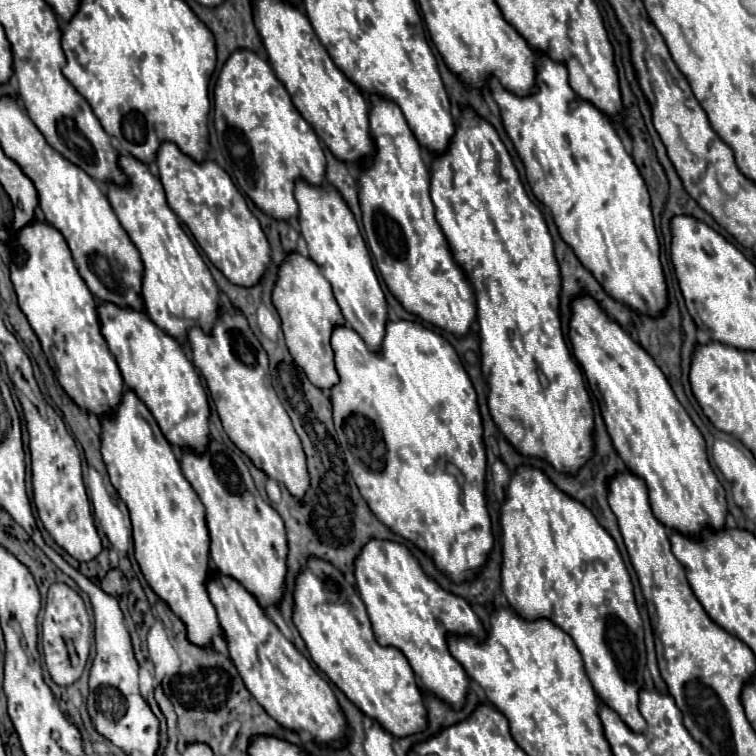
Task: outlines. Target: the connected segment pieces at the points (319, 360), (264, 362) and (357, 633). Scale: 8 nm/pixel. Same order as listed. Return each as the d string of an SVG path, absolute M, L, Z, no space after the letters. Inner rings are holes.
M289 254L279 268L279 280L273 290L273 304L281 316L285 342L293 360L303 368L313 386L319 386L319 390L331 390L339 382L339 376L329 340L333 330L343 326L345 320L331 292L331 284L325 280L319 266L311 258Z
M221 310L211 334L205 334L201 328L191 328L187 342L193 364L199 366L205 376L217 414L231 442L247 454L259 470L271 480L283 484L295 500L303 502L311 478L307 474L307 458L303 454L301 438L295 434L291 418L273 390L267 354L251 332L245 316L237 310L233 314Z
M309 558L307 568L297 578L293 622L319 670L383 730L395 738L405 738L427 728L423 692L407 658L397 648L377 644L363 600L335 566Z

